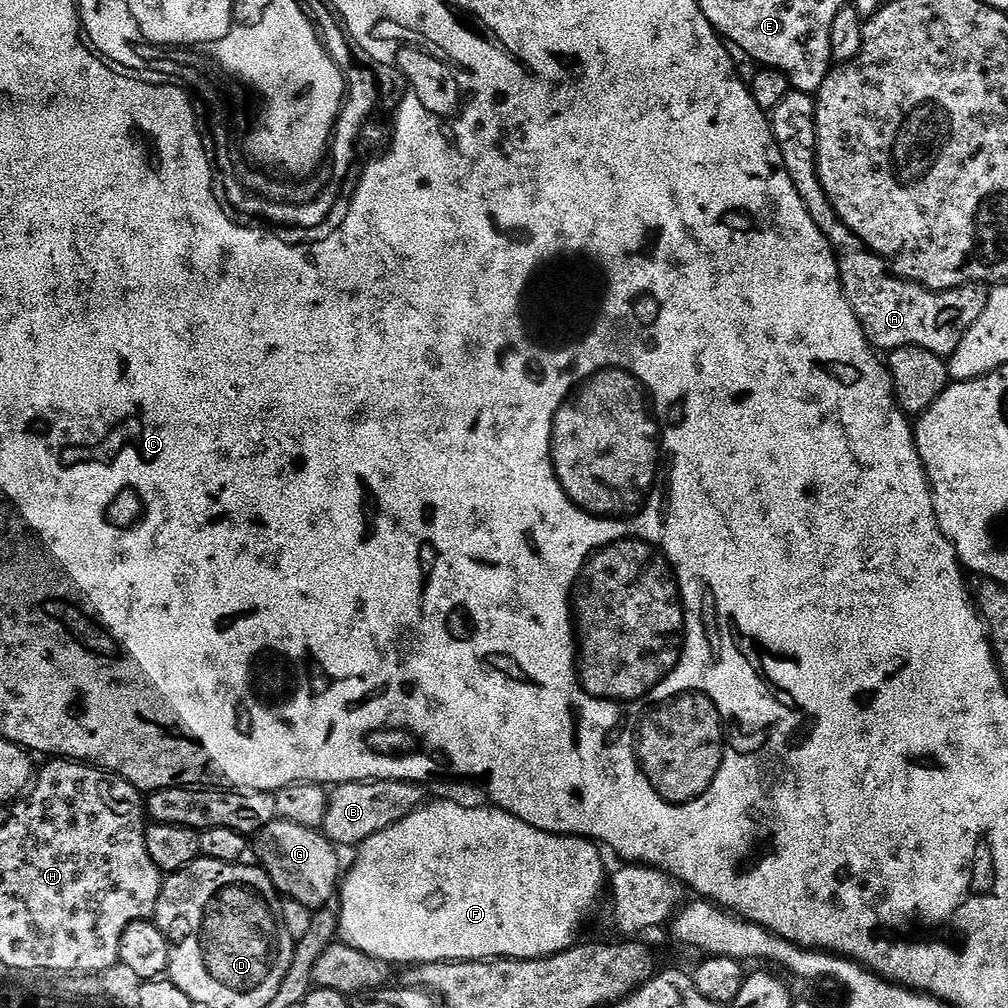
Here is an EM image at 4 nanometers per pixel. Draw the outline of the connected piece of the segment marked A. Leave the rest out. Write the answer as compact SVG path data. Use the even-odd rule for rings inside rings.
M789 90L786 98L778 102L778 106L770 114L772 133L778 142L778 150L782 150L782 162L790 174L790 182L798 190L810 218L822 230L822 234L830 242L833 252L836 254L836 264L840 268L840 285L844 287L846 298L854 310L854 314L860 320L864 333L871 346L880 352L889 352L900 348L922 348L930 350L935 356L945 358L952 356L954 350L958 350L958 342L966 338L970 326L982 318L982 310L986 310L989 285L964 284L961 288L951 288L945 292L935 292L929 288L923 288L920 284L910 283L891 273L886 261L871 252L851 230L842 222L826 194L826 190L820 181L820 175L816 169L816 101L807 92Z

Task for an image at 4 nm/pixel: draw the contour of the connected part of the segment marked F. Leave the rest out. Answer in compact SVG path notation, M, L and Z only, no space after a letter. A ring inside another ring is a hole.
M436 800L425 802L420 807L413 810L406 818L402 818L402 822L394 822L386 830L382 830L378 834L374 834L364 844L359 845L358 851L355 853L356 865L352 869L347 869L346 875L343 877L340 888L340 936L343 943L354 946L354 950L362 950L371 956L376 955L379 960L387 960L393 966L399 964L408 964L407 966L415 966L417 964L434 964L437 960L487 960L489 958L503 958L505 960L540 960L543 956L553 956L559 952L564 952L567 948L573 947L577 943L576 935L580 932L580 927L588 920L588 915L596 908L596 903L600 900L600 895L606 892L606 872L604 876L604 860L600 857L601 849L597 847L593 841L582 836L561 836L555 832L543 832L534 826L530 826L526 822L522 822L522 818L518 818L514 814L510 814L504 808L495 806L487 806L488 808L467 808L464 804L455 804L452 800Z

